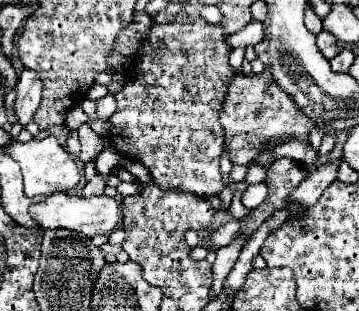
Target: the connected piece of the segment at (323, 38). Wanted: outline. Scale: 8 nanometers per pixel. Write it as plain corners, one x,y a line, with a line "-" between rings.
321,31
321,33
317,35
317,47
319,47
319,51
325,55
325,59
333,59
333,57
339,53
339,49
337,49
337,39
335,39
335,35
331,35
329,31

